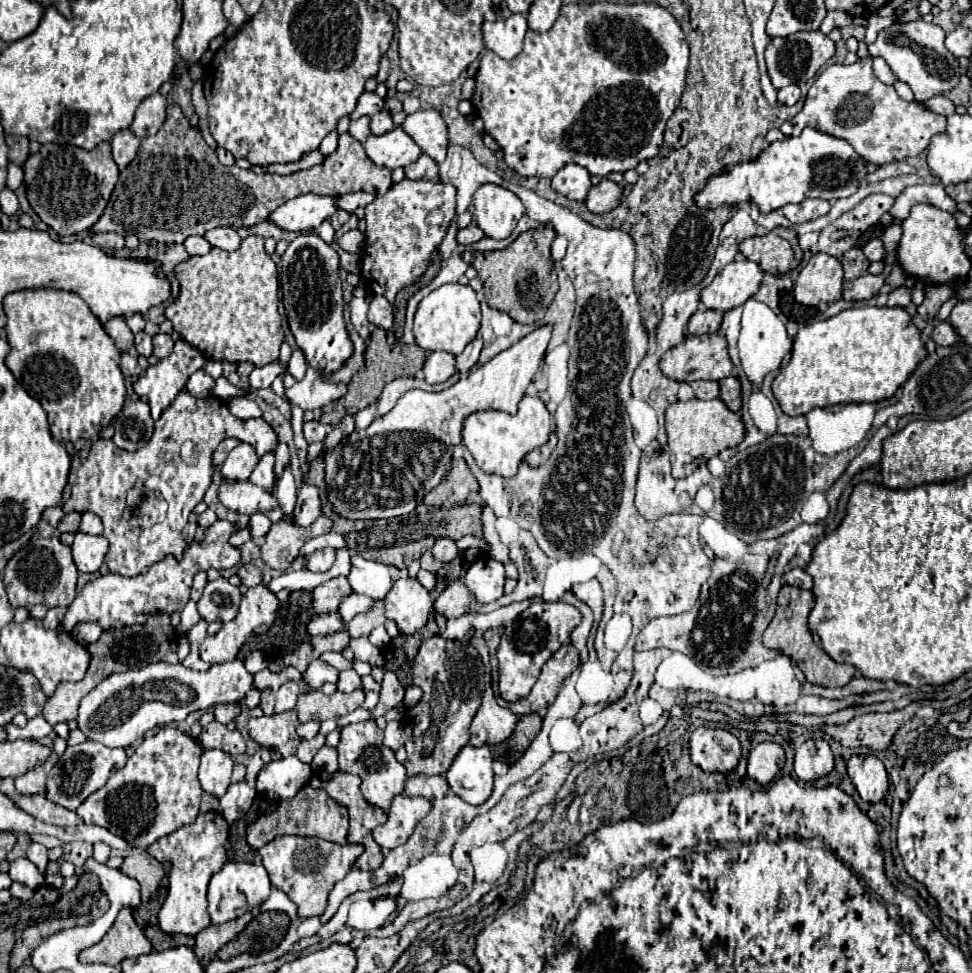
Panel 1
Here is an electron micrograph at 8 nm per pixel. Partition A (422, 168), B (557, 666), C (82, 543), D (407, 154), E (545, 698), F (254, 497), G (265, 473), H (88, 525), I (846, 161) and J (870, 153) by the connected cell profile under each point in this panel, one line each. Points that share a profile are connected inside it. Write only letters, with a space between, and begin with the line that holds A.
A
B E
C
D
F
G
H
I
J

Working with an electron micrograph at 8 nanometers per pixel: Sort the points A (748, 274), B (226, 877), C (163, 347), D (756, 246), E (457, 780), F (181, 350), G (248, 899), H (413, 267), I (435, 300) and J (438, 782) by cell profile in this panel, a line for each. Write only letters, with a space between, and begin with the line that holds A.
A
B G
C
D
E
F
H
I
J

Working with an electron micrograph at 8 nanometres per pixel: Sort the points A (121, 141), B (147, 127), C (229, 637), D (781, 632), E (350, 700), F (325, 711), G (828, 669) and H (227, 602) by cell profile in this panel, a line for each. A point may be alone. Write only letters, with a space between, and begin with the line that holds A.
A
B
C
D G
E F
H

